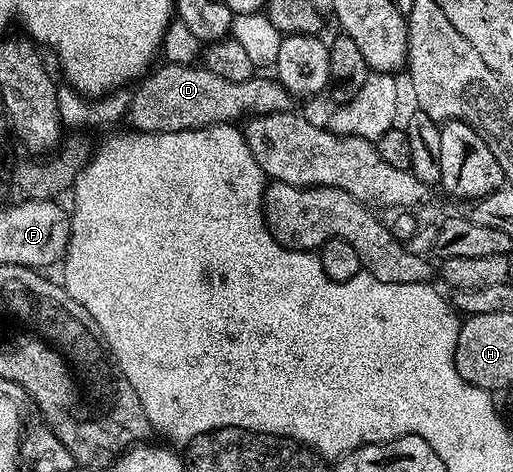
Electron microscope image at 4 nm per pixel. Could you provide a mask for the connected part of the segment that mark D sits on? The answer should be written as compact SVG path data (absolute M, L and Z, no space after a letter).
M203 64L162 65L156 65L134 87L130 100L129 119L131 118L132 124L135 125L132 127L136 131L145 134L164 134L196 130L202 126L216 124L235 124L248 116L291 110L293 106L291 104L293 95L274 77L254 76L244 83L233 83L214 75Z

